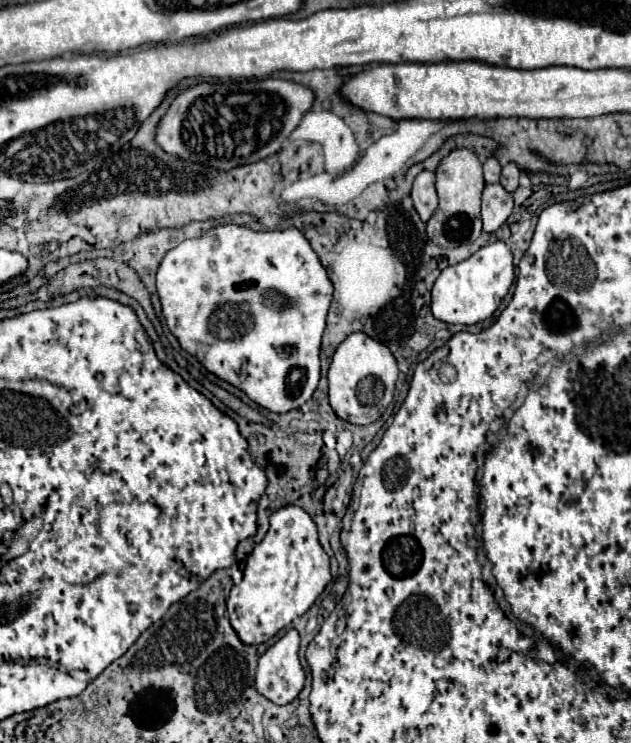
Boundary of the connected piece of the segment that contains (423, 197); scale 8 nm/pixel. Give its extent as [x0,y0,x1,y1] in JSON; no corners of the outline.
[412,171,438,223]

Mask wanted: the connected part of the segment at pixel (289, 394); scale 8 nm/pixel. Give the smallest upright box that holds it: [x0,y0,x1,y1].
[156,225,332,413]

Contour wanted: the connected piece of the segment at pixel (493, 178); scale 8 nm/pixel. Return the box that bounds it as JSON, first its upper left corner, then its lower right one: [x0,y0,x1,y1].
[484,155,502,185]

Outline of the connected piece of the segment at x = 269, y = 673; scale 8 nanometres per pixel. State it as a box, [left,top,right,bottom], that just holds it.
[256,629,306,705]

